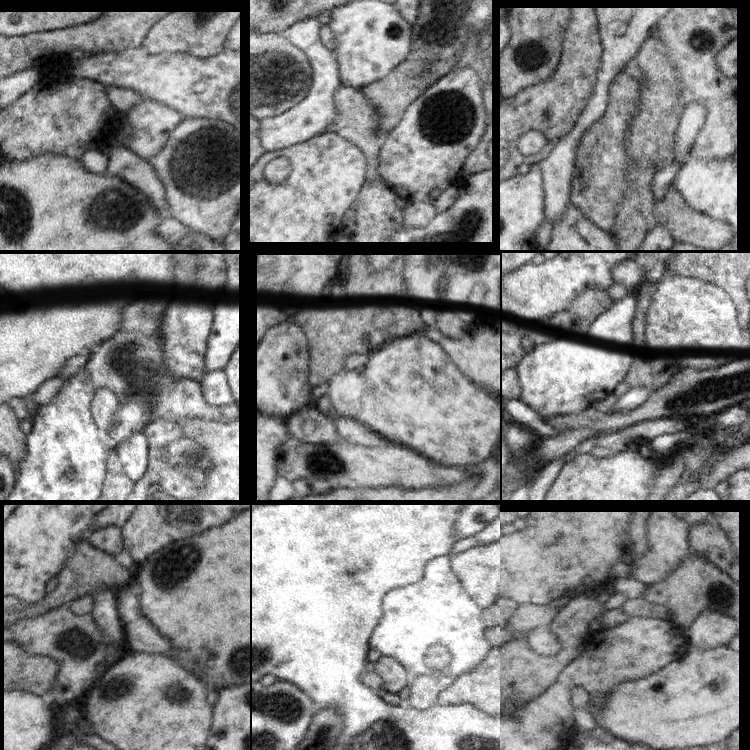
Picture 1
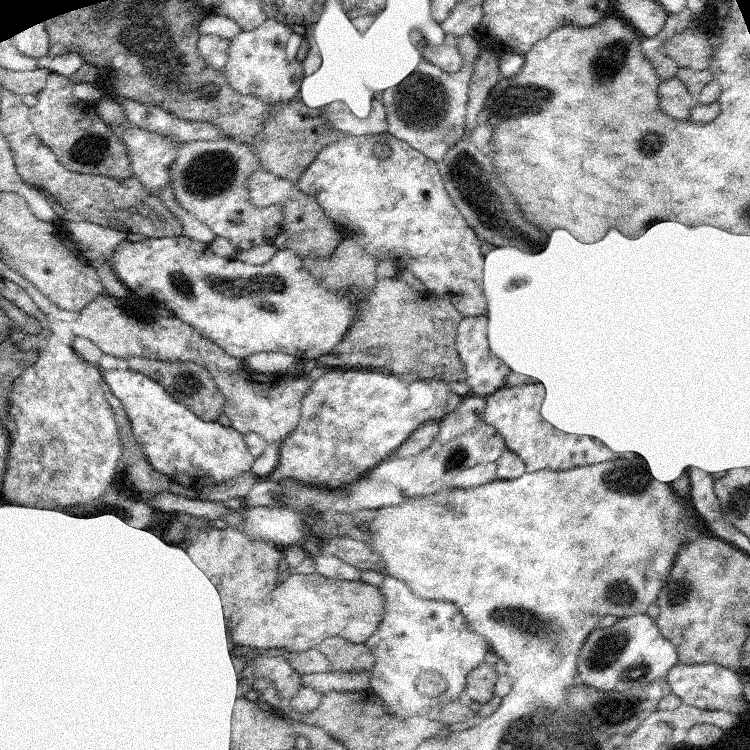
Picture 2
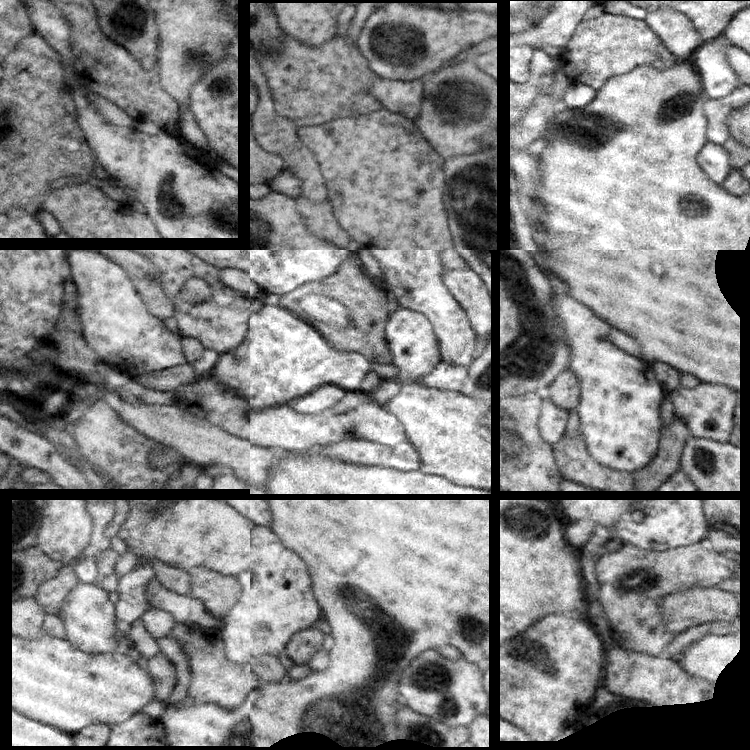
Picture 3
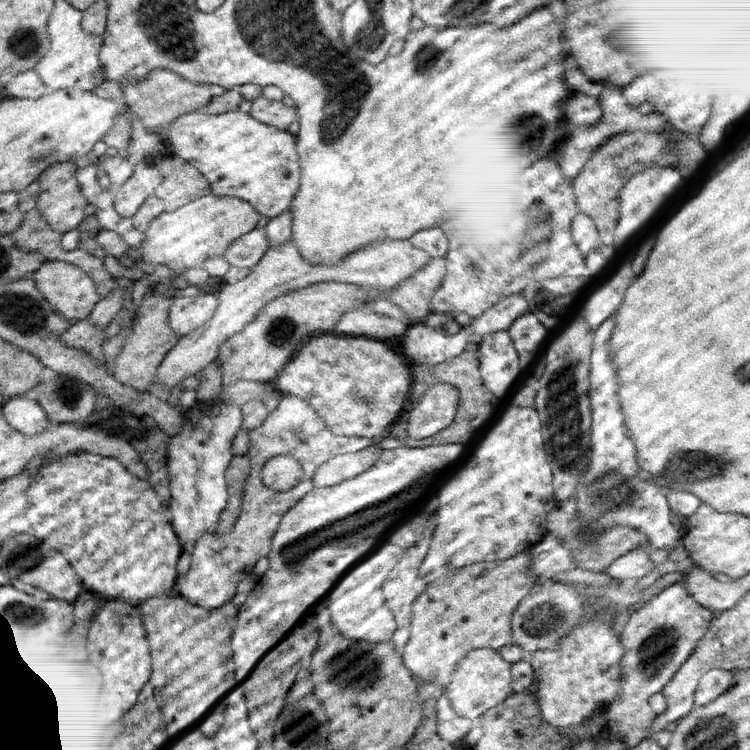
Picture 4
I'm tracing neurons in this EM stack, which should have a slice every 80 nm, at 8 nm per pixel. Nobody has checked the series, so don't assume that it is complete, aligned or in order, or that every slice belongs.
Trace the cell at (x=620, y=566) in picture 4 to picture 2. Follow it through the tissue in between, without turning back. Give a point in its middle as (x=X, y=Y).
(x=443, y=53)

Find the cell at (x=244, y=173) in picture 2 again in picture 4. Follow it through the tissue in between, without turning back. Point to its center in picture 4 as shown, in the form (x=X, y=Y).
(x=355, y=608)

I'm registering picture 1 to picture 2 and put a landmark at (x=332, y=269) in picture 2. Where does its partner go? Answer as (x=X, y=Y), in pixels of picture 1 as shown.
(x=380, y=268)

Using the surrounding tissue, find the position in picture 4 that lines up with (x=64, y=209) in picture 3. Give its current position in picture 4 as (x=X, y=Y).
(x=198, y=588)

